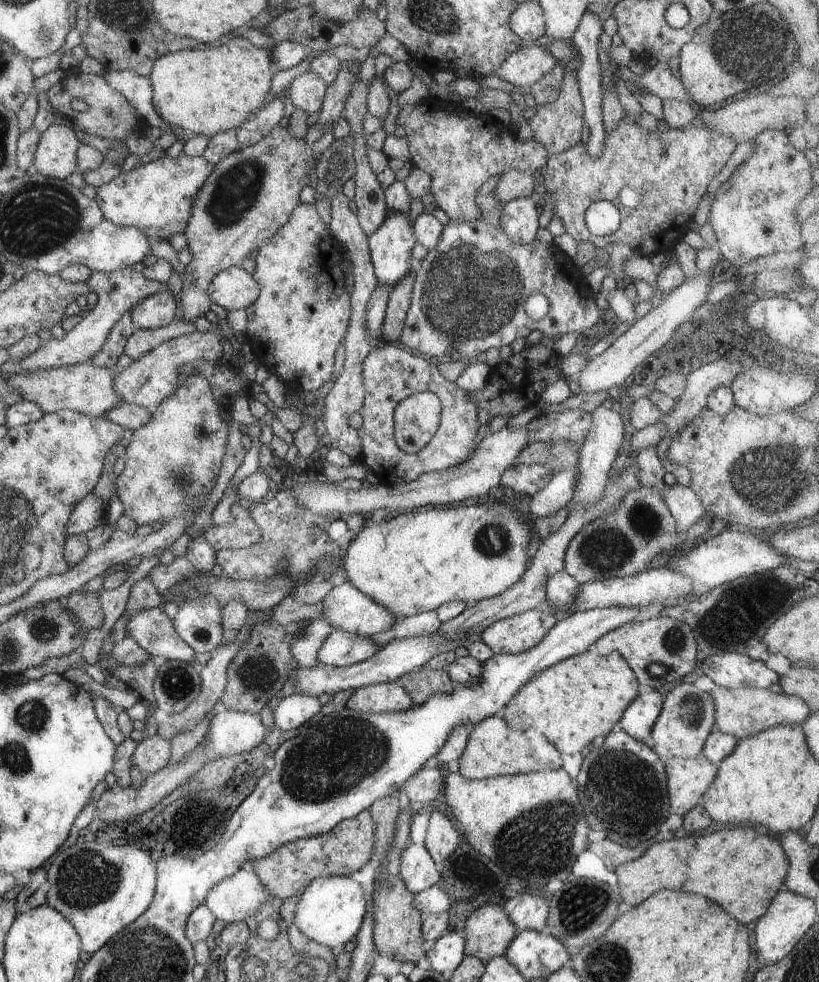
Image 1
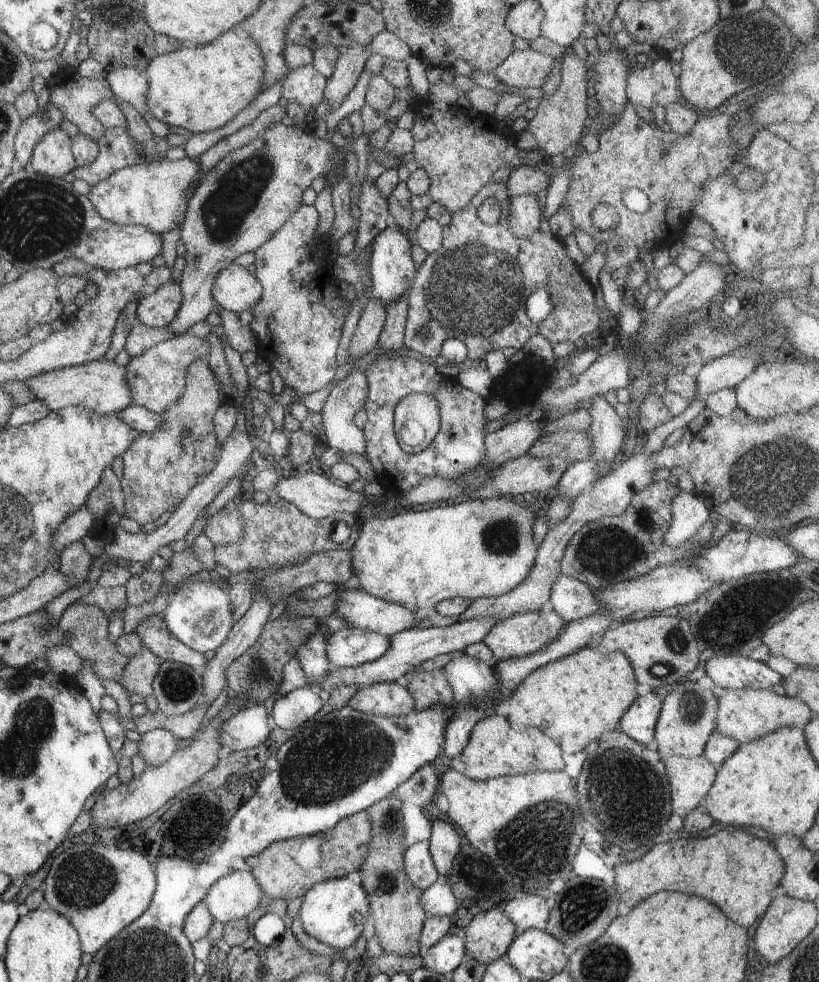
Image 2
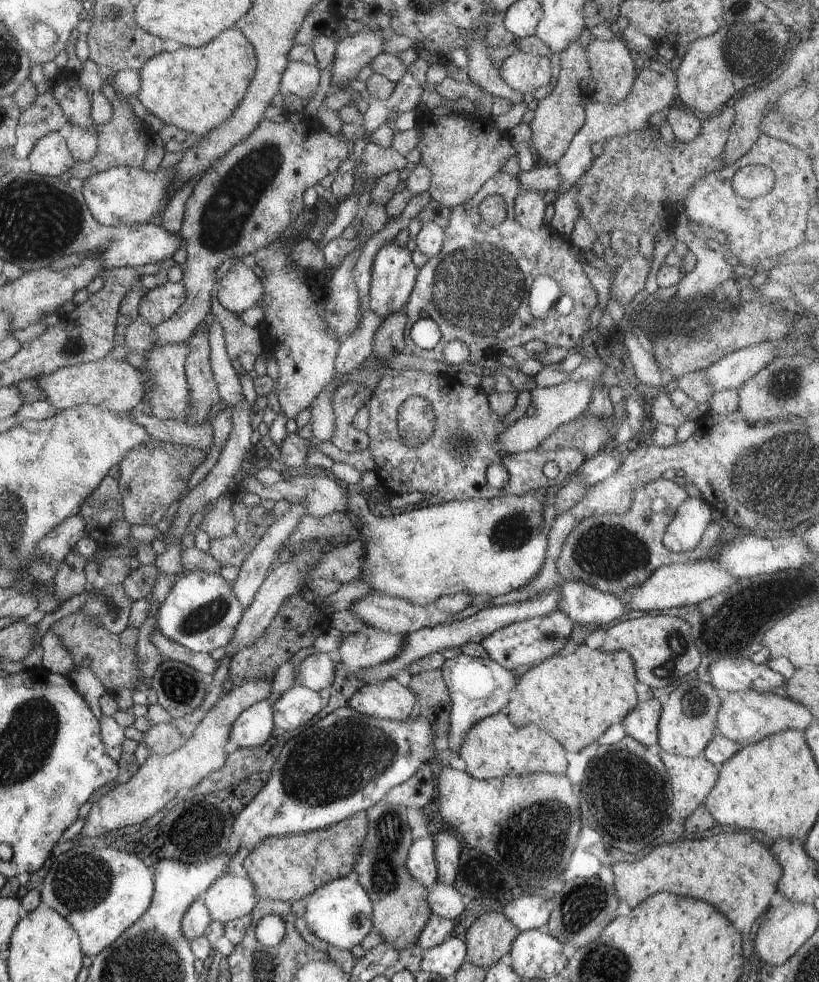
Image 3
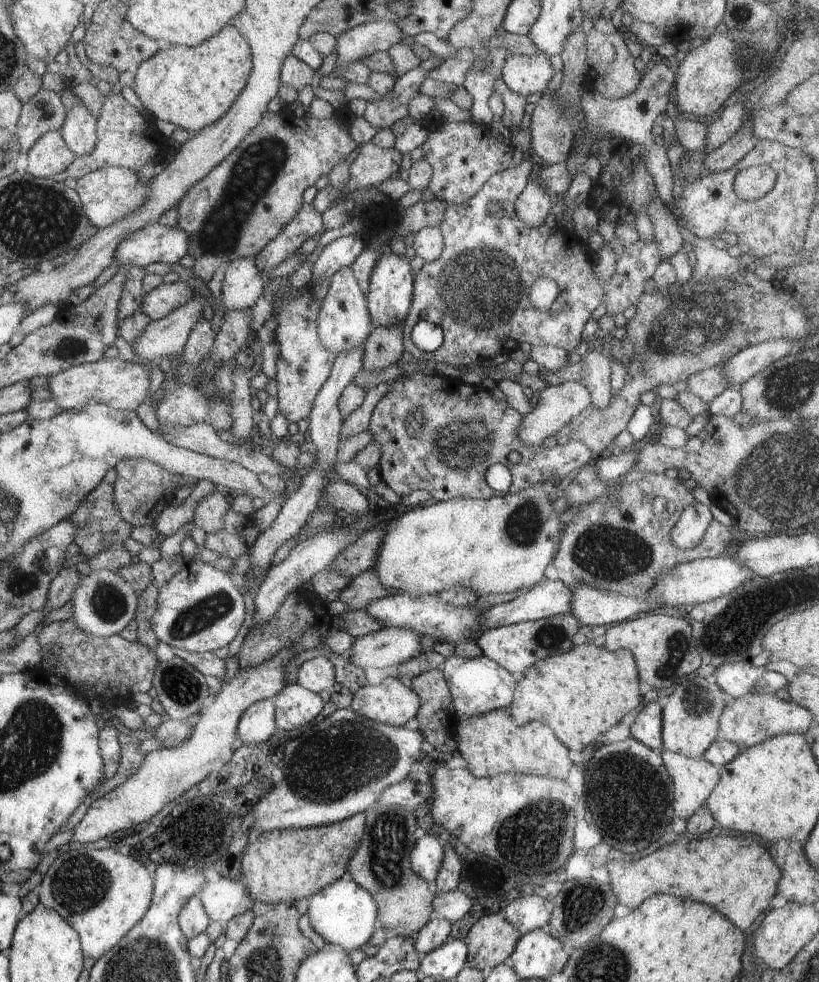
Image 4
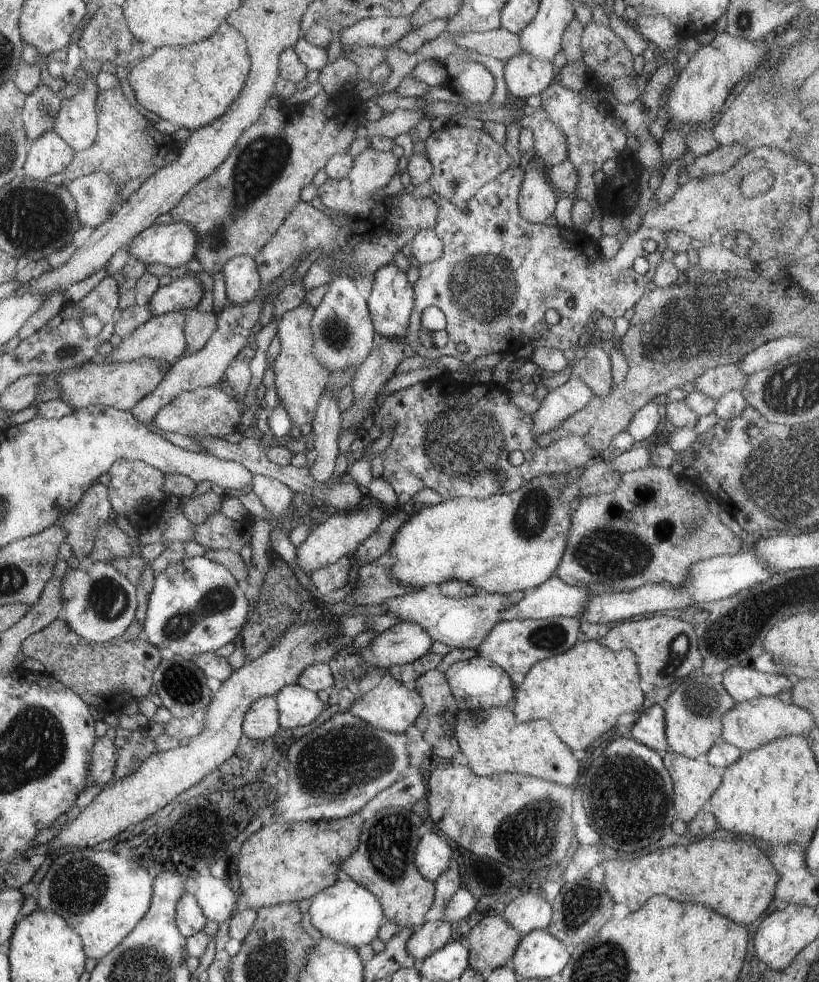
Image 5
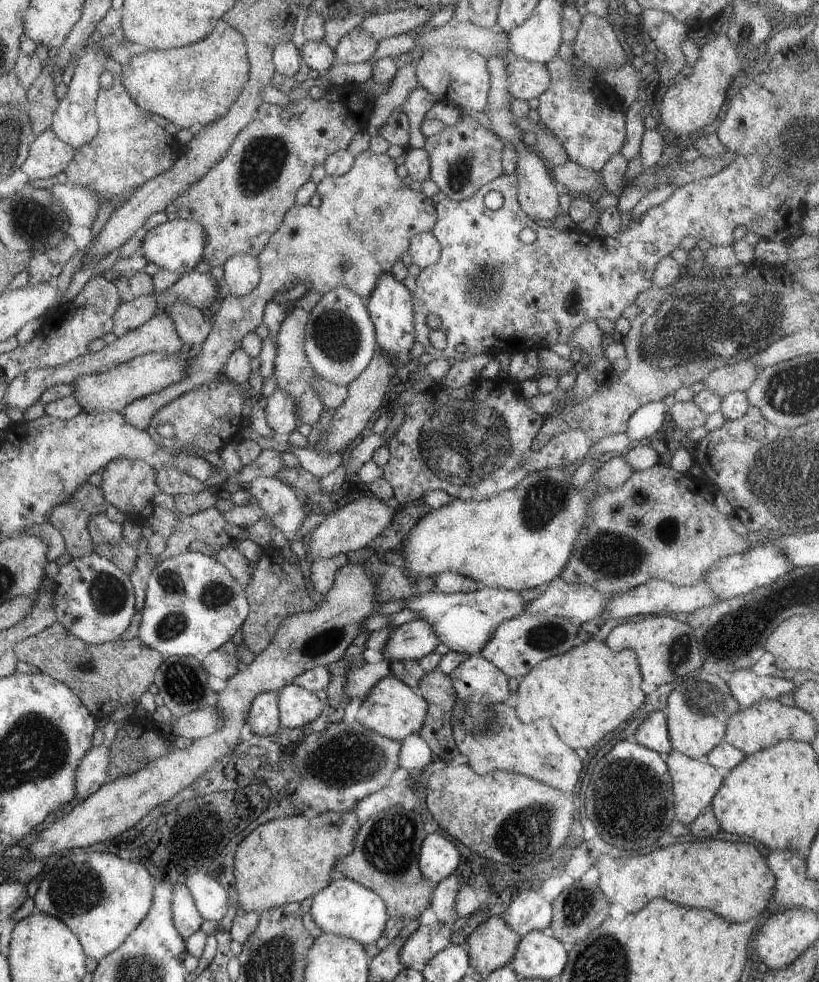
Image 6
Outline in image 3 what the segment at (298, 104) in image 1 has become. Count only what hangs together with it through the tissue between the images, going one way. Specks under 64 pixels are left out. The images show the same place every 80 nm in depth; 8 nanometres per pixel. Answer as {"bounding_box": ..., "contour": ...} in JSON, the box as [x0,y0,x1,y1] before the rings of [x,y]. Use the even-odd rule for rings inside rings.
{"bounding_box":[279,60,320,102],"contour":[[[289,60],[282,76],[279,92],[300,96],[306,102],[319,90],[320,71],[317,67]]]}

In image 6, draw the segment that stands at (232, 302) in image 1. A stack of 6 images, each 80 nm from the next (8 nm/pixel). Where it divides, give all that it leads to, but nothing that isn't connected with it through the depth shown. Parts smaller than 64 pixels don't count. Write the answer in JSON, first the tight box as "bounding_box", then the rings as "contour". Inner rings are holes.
{"bounding_box":[222,254,261,297],"contour":[[[236,254],[222,266],[222,270],[225,292],[233,297],[247,296],[261,280],[260,262],[251,255]]]}

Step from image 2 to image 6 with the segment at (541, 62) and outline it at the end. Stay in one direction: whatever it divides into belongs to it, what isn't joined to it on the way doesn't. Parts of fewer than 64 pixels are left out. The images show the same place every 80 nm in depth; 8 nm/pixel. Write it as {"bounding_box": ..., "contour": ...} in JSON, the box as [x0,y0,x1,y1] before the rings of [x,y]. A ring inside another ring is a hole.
{"bounding_box":[507,57,550,101],"contour":[[[511,57],[507,72],[509,94],[512,98],[530,101],[540,97],[550,88],[550,74],[544,64]]]}

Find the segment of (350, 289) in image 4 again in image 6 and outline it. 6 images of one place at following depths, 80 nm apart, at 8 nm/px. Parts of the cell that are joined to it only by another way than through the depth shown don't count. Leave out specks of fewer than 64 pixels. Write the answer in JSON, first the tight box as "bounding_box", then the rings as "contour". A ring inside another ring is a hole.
{"bounding_box":[304,286,377,386],"contour":[[[338,286],[323,294],[320,302],[309,313],[304,352],[308,364],[320,379],[338,386],[348,386],[372,362],[377,350],[377,341],[374,324],[365,302],[350,288]]]}

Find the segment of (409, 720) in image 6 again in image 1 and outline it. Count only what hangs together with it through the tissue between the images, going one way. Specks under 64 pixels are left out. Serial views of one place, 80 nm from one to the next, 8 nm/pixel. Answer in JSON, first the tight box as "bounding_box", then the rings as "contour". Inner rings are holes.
{"bounding_box":[346,682,414,713],"contour":[[[396,682],[365,686],[350,695],[346,707],[362,713],[395,713],[414,706],[410,694]]]}

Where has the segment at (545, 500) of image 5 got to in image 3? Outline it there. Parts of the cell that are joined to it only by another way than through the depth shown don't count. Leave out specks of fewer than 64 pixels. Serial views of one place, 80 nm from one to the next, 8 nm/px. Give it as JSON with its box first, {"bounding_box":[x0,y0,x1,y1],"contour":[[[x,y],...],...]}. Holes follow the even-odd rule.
{"bounding_box":[343,485,550,606],"contour":[[[343,485],[351,496],[348,498],[347,512],[352,512],[358,519],[362,530],[360,537],[364,538],[364,546],[366,546],[366,560],[364,560],[364,570],[362,577],[370,581],[370,586],[374,586],[374,590],[379,594],[387,596],[406,598],[410,602],[417,603],[419,606],[427,606],[438,601],[438,598],[457,593],[467,593],[473,598],[480,596],[498,597],[506,595],[513,591],[522,589],[528,582],[531,582],[540,574],[542,564],[546,562],[546,554],[548,554],[548,534],[550,534],[550,526],[544,522],[544,510],[547,505],[545,499],[538,500],[532,493],[524,493],[523,495],[508,495],[495,497],[490,499],[471,499],[466,501],[447,501],[445,504],[438,506],[422,506],[410,512],[402,512],[398,516],[377,518],[370,512],[368,506],[368,493],[363,493],[359,489],[351,488]]]}

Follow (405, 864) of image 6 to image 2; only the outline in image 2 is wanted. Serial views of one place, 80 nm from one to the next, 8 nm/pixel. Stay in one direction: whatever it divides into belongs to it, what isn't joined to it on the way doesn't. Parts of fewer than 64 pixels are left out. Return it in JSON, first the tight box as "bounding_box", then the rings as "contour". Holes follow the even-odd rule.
{"bounding_box":[362,796,427,956],"contour":[[[391,796],[376,802],[367,809],[372,824],[372,840],[368,844],[368,858],[362,867],[362,886],[370,902],[370,911],[374,914],[375,941],[378,947],[397,956],[414,956],[422,953],[419,941],[423,923],[427,919],[426,910],[420,904],[424,892],[414,888],[404,871],[405,828],[402,803]]]}

